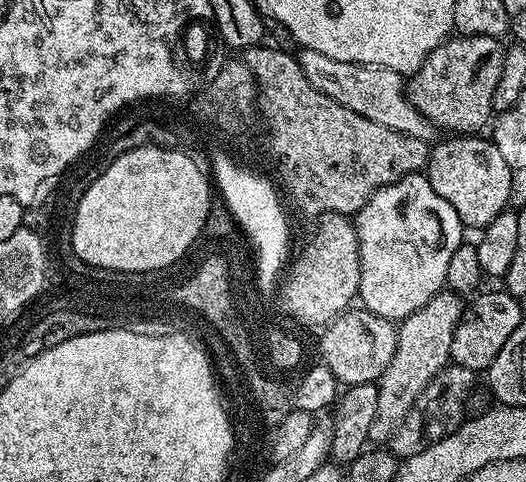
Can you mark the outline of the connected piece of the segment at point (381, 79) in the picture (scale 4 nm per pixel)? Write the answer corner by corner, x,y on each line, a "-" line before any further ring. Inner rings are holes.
314,49
301,50
298,58
302,73
306,73
306,81
310,81
318,93
338,101
338,105
346,105
346,109
358,113
358,117
366,117
366,121
378,121
378,125
386,125
386,129
394,129
427,144
437,138
438,128
426,117
422,117
418,109
414,109
408,99
405,76
399,75
394,69
386,69
382,65
334,61
334,57
325,57

